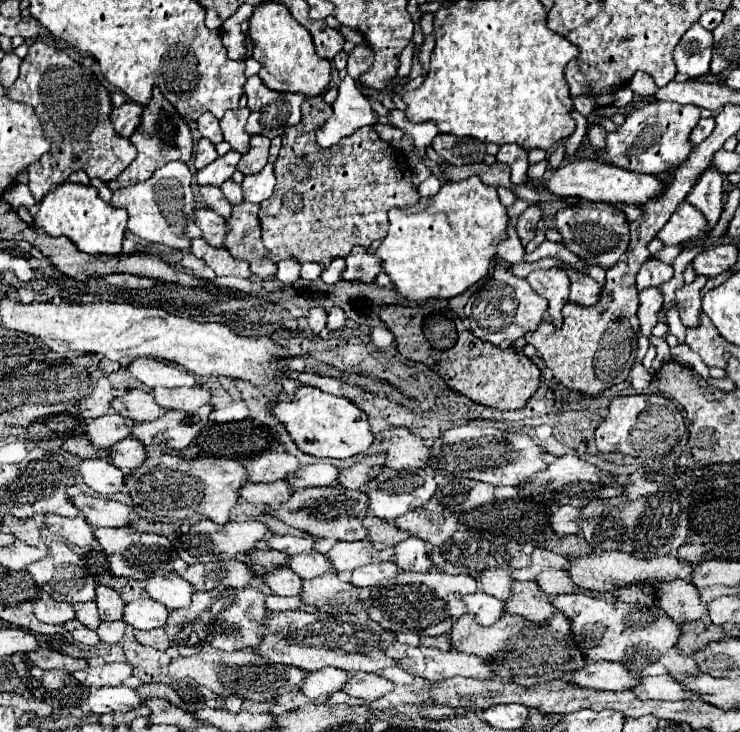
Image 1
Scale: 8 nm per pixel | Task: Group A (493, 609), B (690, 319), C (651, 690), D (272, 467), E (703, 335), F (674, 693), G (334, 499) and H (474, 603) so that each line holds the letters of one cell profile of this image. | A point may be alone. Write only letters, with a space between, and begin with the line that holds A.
A H
B
C F
D
E
G

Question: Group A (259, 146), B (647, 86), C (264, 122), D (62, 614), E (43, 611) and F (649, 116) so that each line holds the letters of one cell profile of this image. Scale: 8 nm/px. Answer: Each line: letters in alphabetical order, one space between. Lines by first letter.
A
B
C
D E
F

